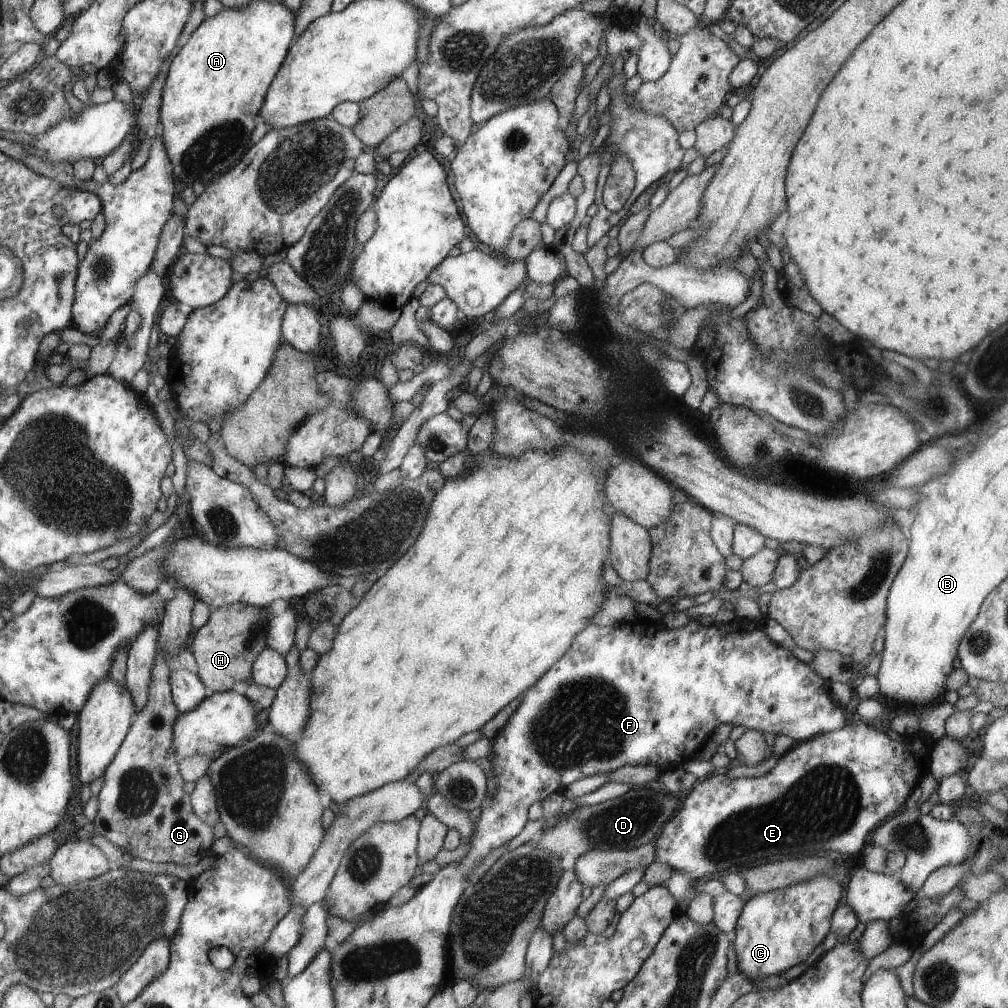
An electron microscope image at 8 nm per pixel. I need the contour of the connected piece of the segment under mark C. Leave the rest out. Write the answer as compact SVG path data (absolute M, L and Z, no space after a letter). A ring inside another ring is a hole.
M818 875L783 889L758 893L748 900L732 938L737 972L755 982L767 976L781 975L800 962L806 963L832 930L832 912L836 911L840 896L842 886L836 880L828 875Z

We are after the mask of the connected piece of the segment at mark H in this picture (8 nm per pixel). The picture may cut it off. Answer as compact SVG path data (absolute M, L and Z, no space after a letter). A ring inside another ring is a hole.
M232 603L213 609L208 622L192 634L190 645L198 663L197 675L210 688L210 694L230 691L252 679L253 662L268 647L265 633L270 607Z

